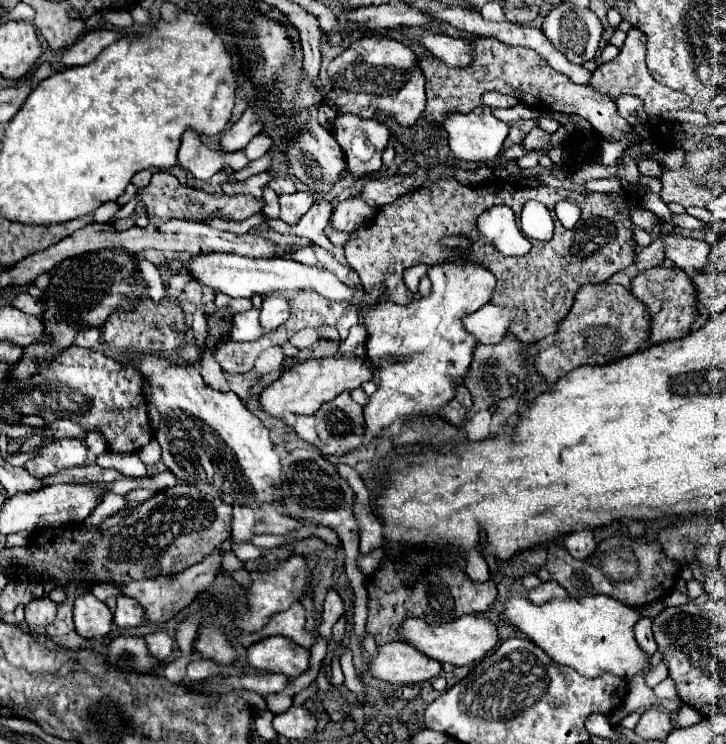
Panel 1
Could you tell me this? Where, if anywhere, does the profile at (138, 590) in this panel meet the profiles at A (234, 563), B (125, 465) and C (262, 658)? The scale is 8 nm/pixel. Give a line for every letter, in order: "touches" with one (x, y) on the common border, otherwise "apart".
A: touches (221, 561)
B: apart
C: apart

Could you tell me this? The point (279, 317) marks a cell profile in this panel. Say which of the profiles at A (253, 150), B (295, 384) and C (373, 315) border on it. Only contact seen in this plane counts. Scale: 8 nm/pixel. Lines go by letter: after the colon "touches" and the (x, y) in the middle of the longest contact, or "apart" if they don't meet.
A: apart
B: apart
C: apart

